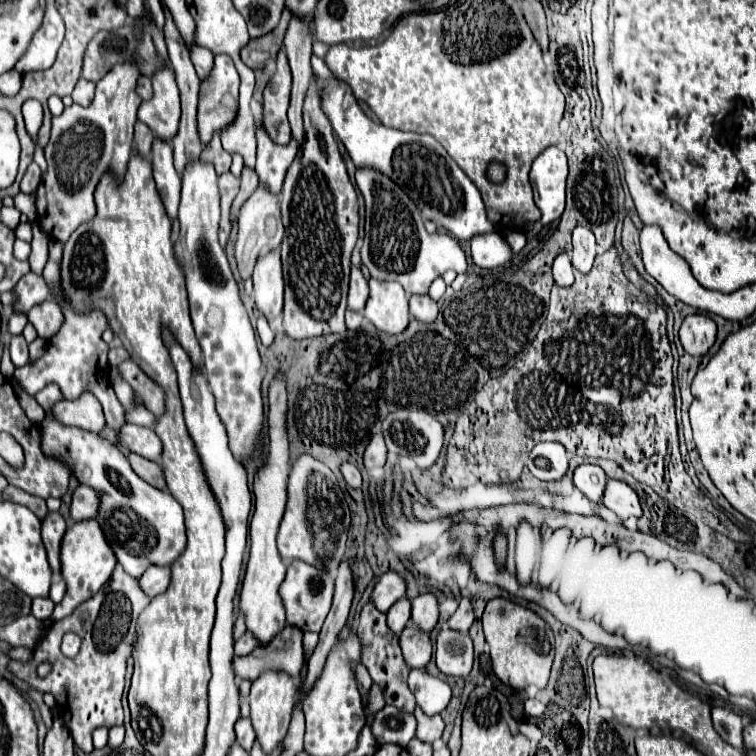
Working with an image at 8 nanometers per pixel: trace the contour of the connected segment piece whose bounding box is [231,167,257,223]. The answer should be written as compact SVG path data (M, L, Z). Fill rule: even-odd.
M245 167L243 175L241 175L241 189L239 189L239 193L231 205L231 221L233 223L237 221L237 213L239 213L241 205L255 193L255 189L257 189L257 173L253 169Z

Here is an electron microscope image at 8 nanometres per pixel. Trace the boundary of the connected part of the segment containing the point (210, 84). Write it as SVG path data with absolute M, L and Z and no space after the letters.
M215 55L213 69L205 81L201 81L199 89L199 105L197 105L197 131L203 145L211 141L213 131L221 131L223 125L229 125L233 115L237 113L237 89L239 89L239 77L233 61L225 55Z

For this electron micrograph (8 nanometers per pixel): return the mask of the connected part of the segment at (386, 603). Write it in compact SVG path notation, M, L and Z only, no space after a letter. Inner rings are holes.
M389 571L389 573L379 577L377 585L373 587L371 601L373 601L375 609L385 613L403 595L405 595L405 581L403 581L403 577L393 573L393 571Z

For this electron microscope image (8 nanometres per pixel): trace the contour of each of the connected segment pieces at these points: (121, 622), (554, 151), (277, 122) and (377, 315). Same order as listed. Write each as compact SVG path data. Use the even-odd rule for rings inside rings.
M117 565L109 583L101 587L101 591L95 597L81 603L69 617L53 621L49 633L45 633L45 637L41 637L41 641L35 645L31 663L21 661L7 663L7 669L15 677L23 679L37 691L51 693L55 697L57 711L65 721L67 729L71 731L74 744L85 753L93 751L91 733L97 727L123 725L121 695L125 685L125 667L127 659L131 657L135 639L135 627L131 629L131 625L135 623L135 617L141 613L145 603L149 605L149 601L151 599L141 591L137 579L129 577L121 569L121 565ZM67 631L73 631L81 637L81 649L73 659L65 657L59 649L61 639ZM43 661L51 663L51 673L39 679L35 675L35 667Z
M547 147L535 161L529 173L535 205L541 211L543 226L559 219L565 209L567 157L557 147Z
M281 49L277 55L277 69L263 91L263 129L277 145L287 145L291 141L291 129L287 121L289 93L291 71L287 65L285 49Z
M369 281L369 301L363 315L383 333L397 335L409 325L409 297L397 283Z

